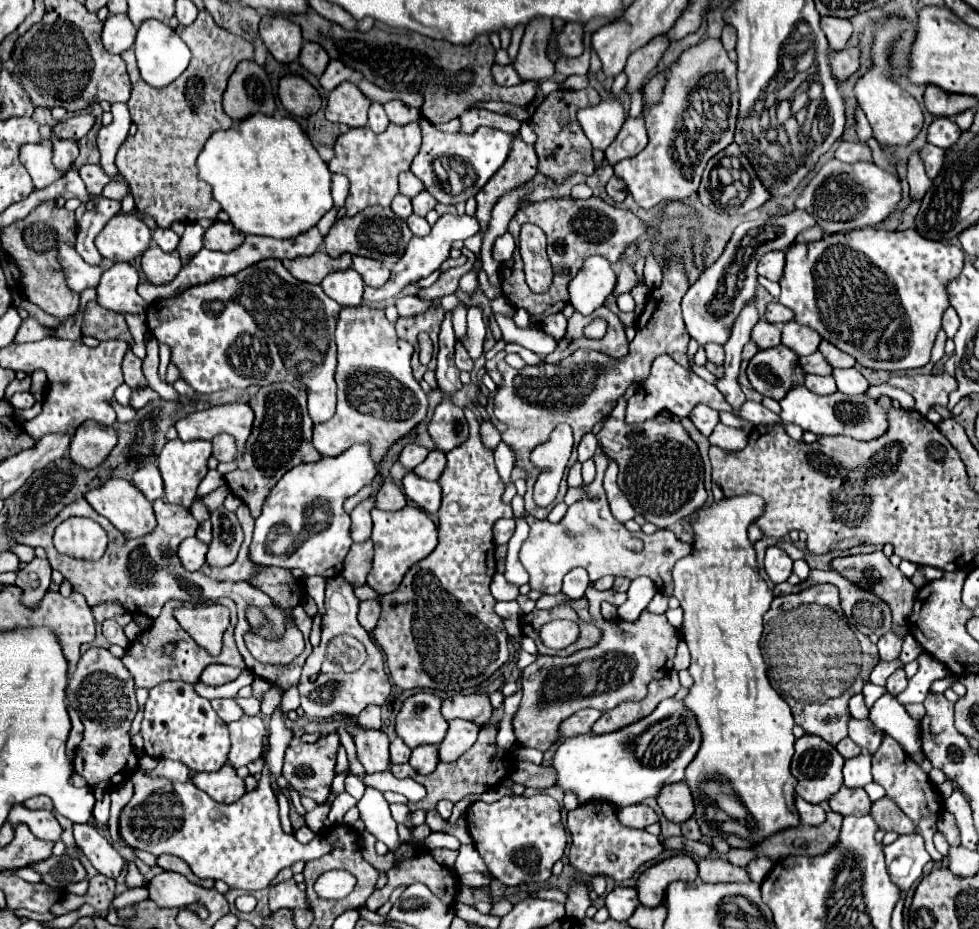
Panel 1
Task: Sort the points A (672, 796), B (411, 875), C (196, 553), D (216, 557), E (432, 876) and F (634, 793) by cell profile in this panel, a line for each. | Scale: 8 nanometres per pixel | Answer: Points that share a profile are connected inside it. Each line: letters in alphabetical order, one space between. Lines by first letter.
A
B E
C
D
F

